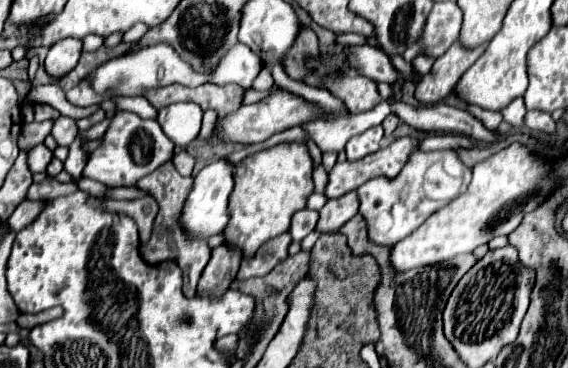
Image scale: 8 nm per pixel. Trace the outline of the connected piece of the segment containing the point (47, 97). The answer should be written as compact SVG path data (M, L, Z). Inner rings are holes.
M58 85L32 87L24 101L26 101L26 103L32 103L32 105L50 105L50 107L54 107L56 111L60 111L60 115L68 115L68 117L72 117L72 119L88 117L90 113L94 113L94 111L98 109L98 105L86 107L86 109L70 105L70 103L66 101L66 97L64 97L64 91L62 91Z

